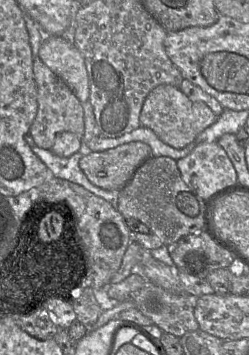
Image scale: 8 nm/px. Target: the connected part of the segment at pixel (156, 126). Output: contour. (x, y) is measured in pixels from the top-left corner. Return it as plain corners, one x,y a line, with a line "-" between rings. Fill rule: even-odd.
161,84
147,95
141,109
140,123
141,126
151,129
165,144
181,149
215,123
217,117
206,104
190,100
180,88

